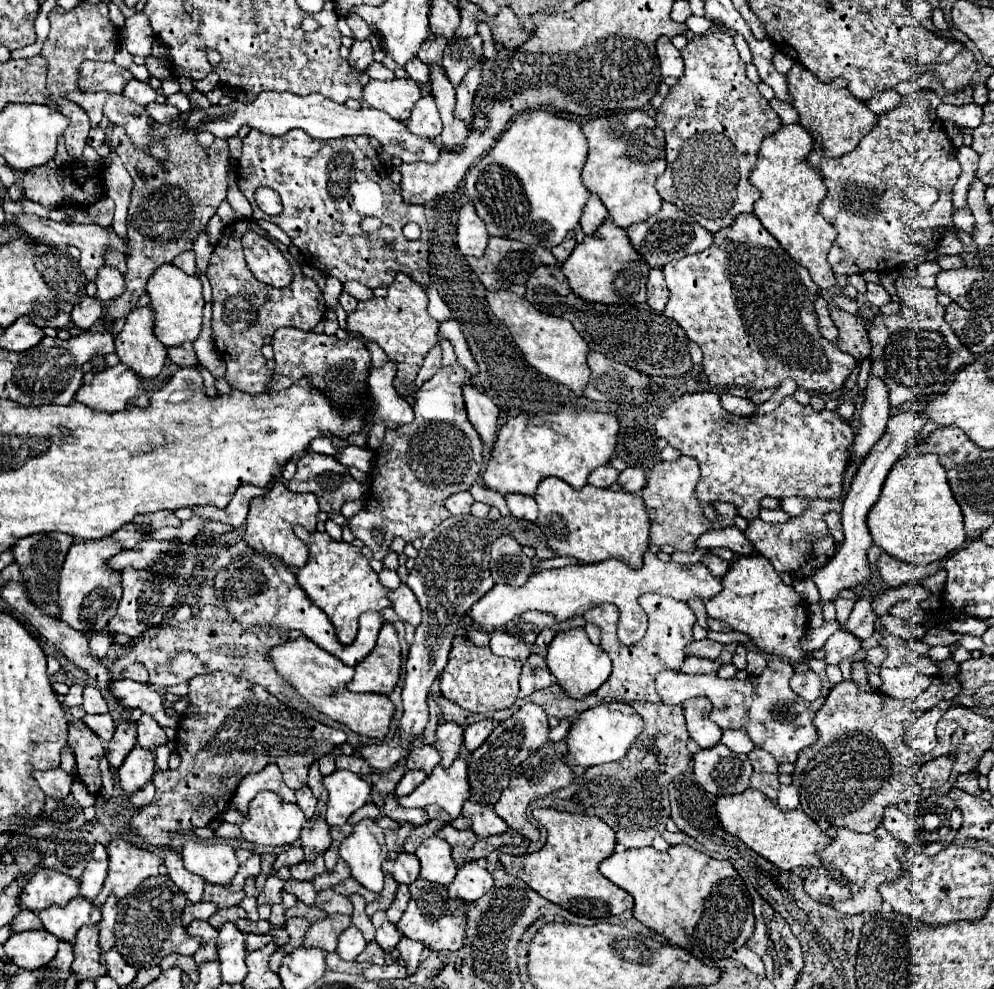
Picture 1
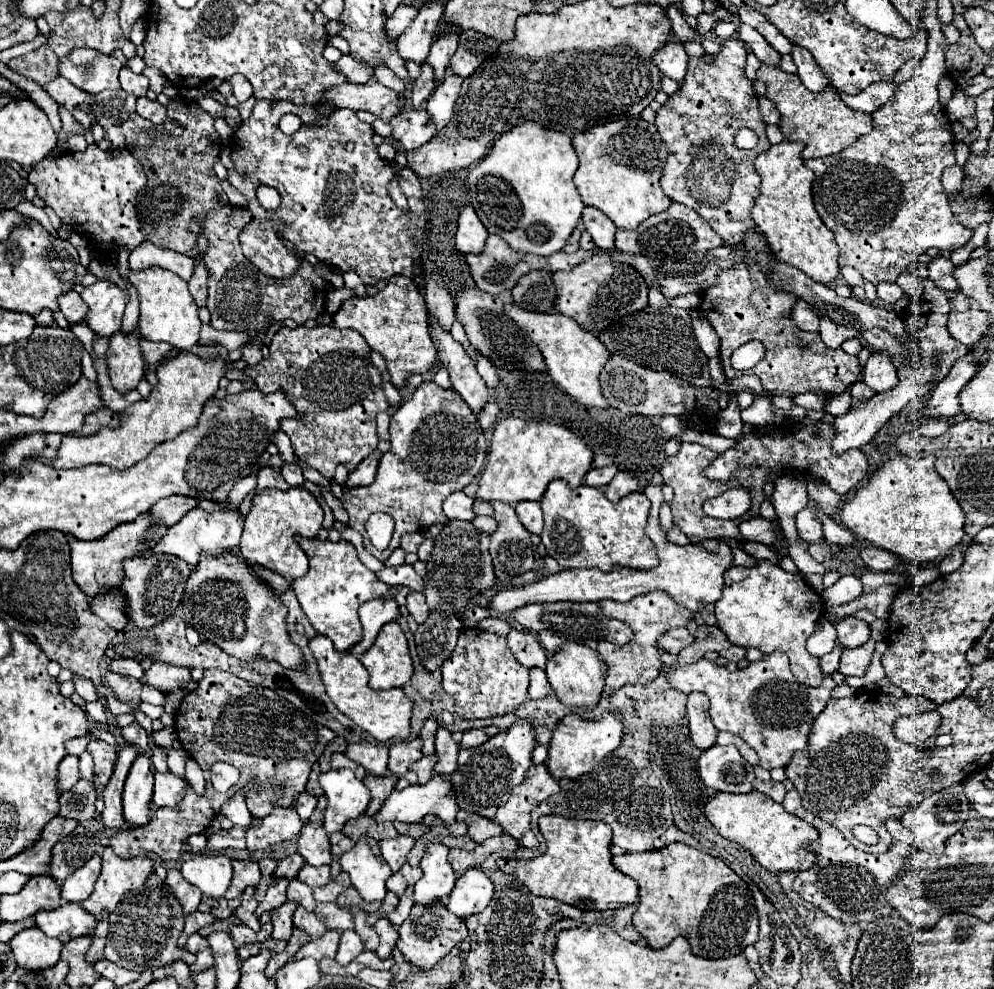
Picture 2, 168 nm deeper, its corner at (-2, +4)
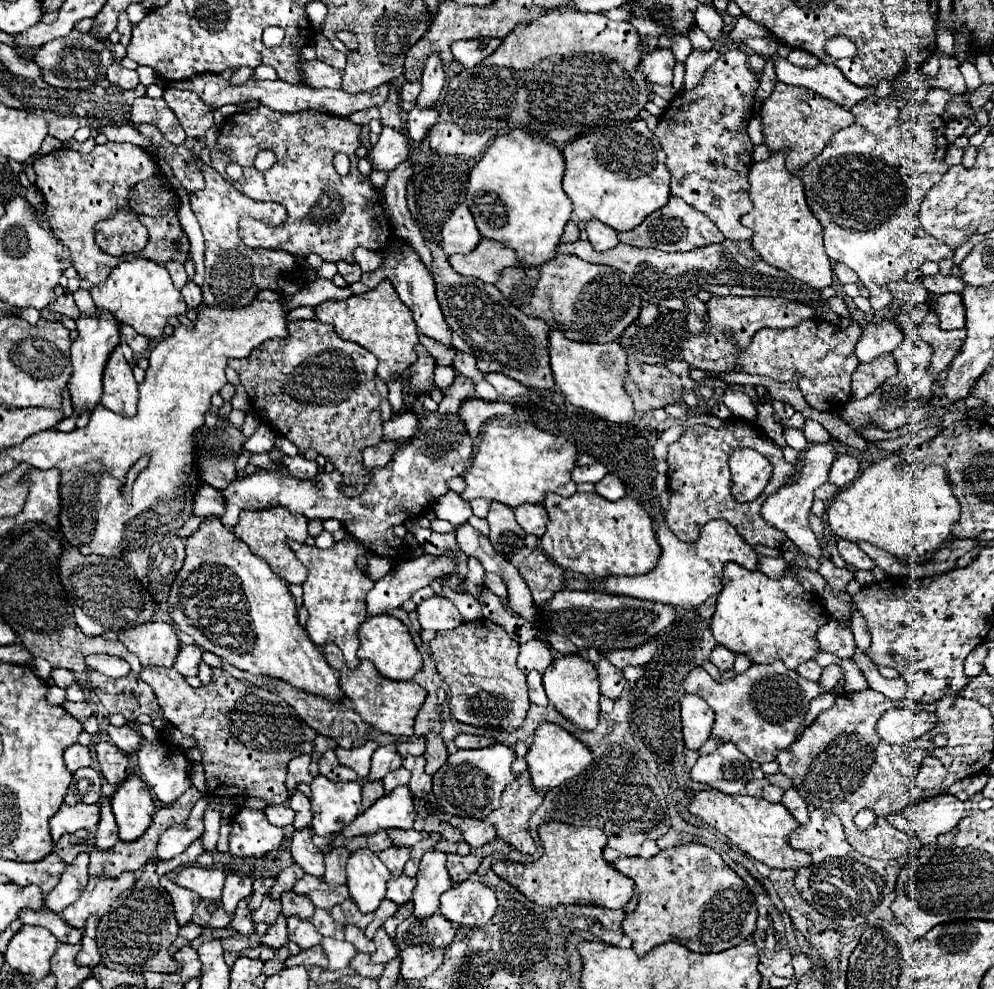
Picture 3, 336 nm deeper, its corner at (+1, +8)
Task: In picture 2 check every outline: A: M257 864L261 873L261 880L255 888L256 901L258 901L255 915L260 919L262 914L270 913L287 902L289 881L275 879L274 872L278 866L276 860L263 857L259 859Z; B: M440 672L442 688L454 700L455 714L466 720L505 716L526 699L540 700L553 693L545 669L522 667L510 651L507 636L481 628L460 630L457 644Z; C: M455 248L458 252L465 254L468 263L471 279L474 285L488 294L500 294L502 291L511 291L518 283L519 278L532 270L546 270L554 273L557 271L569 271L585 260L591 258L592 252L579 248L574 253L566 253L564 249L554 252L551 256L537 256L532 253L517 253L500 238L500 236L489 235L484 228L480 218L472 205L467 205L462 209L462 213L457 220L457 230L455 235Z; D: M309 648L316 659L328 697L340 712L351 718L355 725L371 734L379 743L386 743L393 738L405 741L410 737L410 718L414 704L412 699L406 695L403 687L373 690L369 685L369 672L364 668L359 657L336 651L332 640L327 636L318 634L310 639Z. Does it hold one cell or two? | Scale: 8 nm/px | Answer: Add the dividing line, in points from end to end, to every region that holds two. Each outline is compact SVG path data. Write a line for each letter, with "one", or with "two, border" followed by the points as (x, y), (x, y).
A: two, border (274, 878), (269, 883), (259, 903)
B: two, border (529, 669), (527, 688), (529, 698)
C: two, border (488, 234), (483, 250), (480, 253), (468, 252), (465, 255)
D: one

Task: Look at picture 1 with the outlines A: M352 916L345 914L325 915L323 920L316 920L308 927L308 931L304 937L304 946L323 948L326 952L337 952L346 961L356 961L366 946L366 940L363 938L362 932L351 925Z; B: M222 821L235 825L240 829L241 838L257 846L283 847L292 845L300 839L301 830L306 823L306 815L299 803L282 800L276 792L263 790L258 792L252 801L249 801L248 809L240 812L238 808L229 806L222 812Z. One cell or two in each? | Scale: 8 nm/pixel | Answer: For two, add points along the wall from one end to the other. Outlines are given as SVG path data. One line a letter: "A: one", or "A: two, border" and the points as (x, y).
A: two, border (350, 925), (337, 936), (335, 951)
B: one

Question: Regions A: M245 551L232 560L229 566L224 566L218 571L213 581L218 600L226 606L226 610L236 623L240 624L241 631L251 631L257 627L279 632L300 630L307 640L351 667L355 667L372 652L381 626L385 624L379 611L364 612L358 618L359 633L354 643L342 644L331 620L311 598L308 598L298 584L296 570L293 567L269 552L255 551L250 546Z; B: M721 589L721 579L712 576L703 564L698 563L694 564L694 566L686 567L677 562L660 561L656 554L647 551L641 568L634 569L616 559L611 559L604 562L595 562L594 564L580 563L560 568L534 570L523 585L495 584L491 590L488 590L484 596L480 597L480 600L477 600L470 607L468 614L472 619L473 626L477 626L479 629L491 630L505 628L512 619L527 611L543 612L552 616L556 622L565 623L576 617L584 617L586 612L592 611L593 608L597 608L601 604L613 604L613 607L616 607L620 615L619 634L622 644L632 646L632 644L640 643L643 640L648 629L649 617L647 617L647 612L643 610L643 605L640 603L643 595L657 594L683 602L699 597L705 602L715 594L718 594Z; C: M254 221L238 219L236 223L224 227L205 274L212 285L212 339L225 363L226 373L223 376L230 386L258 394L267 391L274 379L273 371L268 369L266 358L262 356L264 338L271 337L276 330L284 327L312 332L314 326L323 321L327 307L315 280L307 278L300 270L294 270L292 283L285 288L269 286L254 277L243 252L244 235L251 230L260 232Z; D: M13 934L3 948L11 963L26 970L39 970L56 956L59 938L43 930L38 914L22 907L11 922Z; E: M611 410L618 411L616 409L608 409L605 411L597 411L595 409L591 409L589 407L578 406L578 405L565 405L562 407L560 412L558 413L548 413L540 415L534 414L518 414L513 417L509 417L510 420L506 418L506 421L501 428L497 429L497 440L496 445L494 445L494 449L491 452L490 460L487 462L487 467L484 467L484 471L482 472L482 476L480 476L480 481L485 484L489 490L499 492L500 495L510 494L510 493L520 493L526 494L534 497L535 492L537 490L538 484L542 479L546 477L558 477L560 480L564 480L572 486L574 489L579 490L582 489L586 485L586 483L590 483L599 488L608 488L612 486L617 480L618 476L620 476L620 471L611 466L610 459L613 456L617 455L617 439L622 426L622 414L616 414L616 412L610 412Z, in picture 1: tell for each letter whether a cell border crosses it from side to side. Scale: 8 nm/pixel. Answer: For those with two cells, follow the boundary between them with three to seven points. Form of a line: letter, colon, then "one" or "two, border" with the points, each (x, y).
A: one
B: one
C: one
D: two, border (42, 929), (27, 930), (13, 932)
E: two, border (608, 463), (596, 467), (587, 477), (587, 482)

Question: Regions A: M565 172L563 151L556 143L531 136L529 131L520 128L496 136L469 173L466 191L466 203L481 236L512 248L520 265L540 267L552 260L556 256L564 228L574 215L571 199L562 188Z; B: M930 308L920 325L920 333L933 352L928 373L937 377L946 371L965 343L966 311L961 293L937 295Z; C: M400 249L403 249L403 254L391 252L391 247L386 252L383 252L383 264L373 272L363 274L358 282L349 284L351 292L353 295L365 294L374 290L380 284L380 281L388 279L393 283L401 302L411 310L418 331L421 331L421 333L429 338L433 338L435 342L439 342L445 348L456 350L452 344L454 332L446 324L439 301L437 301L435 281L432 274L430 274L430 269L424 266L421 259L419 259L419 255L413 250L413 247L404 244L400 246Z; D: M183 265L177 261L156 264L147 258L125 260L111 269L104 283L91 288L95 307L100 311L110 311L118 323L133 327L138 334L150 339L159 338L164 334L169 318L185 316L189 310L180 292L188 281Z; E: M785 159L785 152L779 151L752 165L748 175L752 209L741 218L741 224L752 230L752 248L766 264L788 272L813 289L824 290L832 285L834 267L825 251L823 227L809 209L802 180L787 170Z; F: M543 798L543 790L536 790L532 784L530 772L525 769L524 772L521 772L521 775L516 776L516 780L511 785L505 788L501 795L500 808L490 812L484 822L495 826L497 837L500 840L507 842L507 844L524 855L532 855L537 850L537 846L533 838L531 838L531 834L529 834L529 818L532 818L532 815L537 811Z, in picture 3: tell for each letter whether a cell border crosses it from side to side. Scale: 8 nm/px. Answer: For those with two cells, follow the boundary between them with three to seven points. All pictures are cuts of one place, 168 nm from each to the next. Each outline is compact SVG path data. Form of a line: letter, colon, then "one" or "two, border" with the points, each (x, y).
A: one
B: two, border (931, 309), (936, 313), (938, 324), (943, 329), (963, 329)
C: one
D: two, border (164, 264), (171, 281), (179, 289)
E: one
F: one

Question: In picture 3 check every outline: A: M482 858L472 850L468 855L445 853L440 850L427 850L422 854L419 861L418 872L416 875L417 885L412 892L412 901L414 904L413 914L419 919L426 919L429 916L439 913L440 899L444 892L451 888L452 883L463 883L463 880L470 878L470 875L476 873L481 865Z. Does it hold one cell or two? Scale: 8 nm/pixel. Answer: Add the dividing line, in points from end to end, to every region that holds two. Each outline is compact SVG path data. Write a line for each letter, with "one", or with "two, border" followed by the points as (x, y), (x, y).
A: two, border (446, 855), (445, 867), (452, 882)

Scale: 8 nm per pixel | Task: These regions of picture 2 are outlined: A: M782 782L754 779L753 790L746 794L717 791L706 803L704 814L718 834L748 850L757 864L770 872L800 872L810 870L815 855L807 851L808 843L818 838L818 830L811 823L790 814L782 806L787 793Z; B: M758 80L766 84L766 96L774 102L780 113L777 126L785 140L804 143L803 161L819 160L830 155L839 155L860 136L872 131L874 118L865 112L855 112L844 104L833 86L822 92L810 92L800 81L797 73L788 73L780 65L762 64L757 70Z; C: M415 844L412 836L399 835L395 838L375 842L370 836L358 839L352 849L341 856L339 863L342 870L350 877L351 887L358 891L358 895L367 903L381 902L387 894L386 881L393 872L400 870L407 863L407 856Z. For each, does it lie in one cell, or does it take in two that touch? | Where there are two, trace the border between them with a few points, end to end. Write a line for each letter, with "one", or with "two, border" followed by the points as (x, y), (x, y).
A: two, border (753, 789), (761, 791), (780, 803)
B: one
C: two, border (379, 843), (381, 857), (392, 872)

